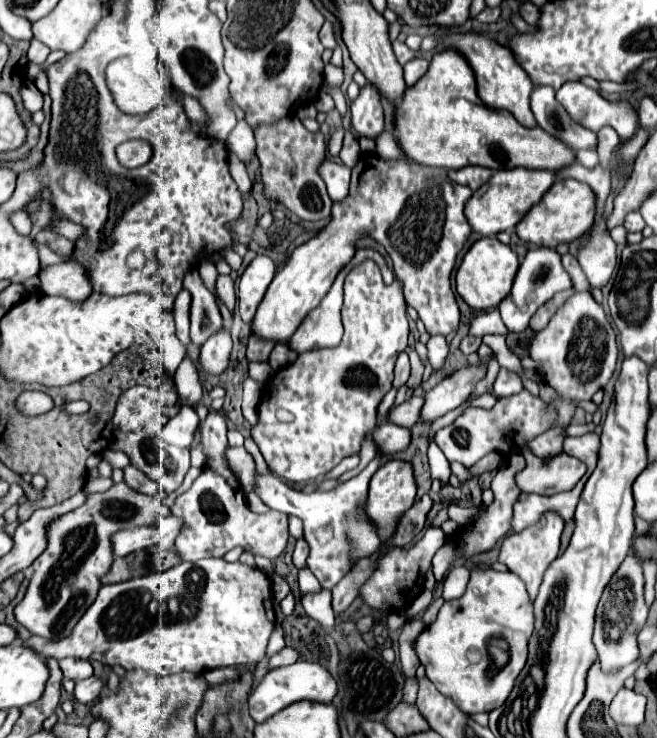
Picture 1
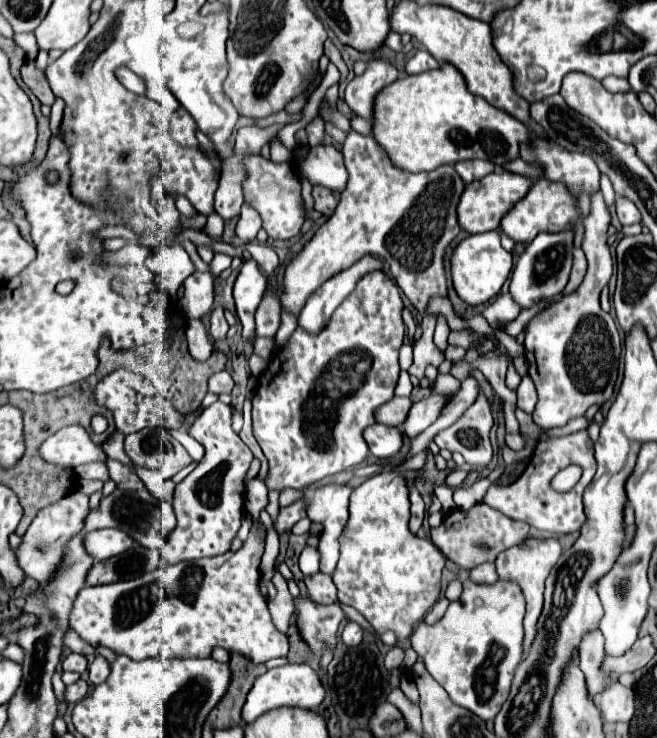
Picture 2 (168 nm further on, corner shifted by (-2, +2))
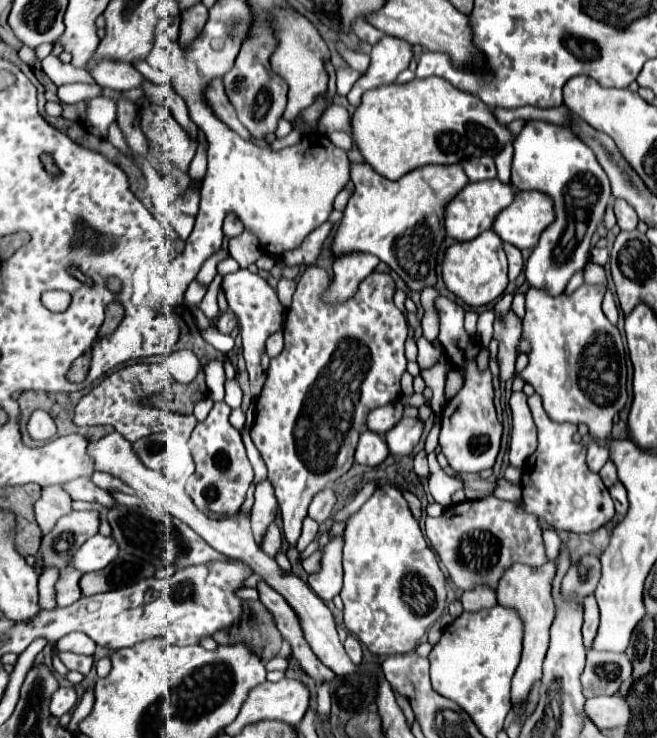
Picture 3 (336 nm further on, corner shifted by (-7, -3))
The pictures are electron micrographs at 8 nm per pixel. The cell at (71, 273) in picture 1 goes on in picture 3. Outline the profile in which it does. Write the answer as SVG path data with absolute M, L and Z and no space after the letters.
M45 292L41 300L49 310L63 312L71 302L71 294L67 294L67 292Z

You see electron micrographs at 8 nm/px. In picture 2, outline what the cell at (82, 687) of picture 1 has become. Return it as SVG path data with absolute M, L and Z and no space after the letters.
M78 679L76 683L72 685L66 685L66 693L64 693L64 699L66 703L78 703L82 697L86 697L88 693L88 685L84 679Z

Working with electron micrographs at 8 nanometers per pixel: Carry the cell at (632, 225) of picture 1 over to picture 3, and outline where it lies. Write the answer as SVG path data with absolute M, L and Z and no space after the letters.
M615 200L615 216L617 216L617 224L619 224L619 228L621 230L627 230L627 232L631 232L631 230L635 230L637 228L637 224L639 224L639 218L637 218L637 214L635 214L635 210L633 210L633 206L629 206L627 202L623 202L623 200Z

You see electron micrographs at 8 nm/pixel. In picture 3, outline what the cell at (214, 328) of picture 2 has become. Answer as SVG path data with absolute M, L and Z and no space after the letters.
M225 312L223 316L219 316L219 320L217 320L217 330L221 332L221 334L231 334L233 332L233 328L237 326L237 318L231 314L231 312Z

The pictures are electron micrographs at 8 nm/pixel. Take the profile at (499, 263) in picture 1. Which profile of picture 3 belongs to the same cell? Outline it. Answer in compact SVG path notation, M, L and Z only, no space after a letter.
M487 230L487 232L479 234L475 240L453 244L445 252L443 280L445 280L445 286L455 296L459 296L465 304L469 304L473 308L485 306L485 304L497 300L509 284L507 256L503 250L503 240L493 230Z

